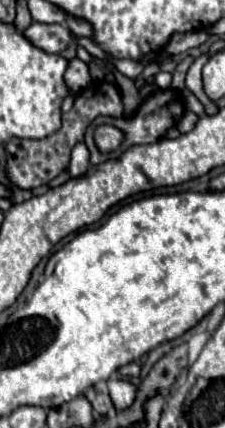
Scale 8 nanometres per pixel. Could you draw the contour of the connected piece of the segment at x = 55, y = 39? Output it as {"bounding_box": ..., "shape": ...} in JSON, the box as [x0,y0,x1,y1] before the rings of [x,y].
{"bounding_box":[23,23,73,53],"shape":[[[31,23],[23,35],[39,49],[47,53],[61,53],[67,43],[73,39],[71,31],[65,25],[43,25],[43,23]]]}

